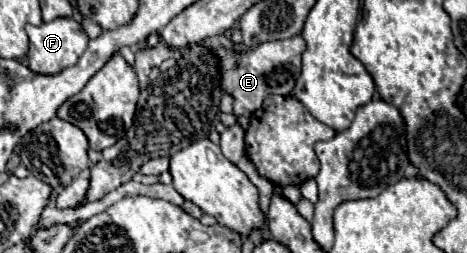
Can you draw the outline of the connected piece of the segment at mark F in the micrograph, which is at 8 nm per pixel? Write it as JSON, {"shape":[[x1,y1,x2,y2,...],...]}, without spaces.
{"shape":[[56,18,52,22,42,22,40,26,28,24,26,34,30,38,30,52,28,52,30,64,28,66,40,74,56,74,76,64,76,60,82,56,84,48,88,46,88,34,74,18]]}

